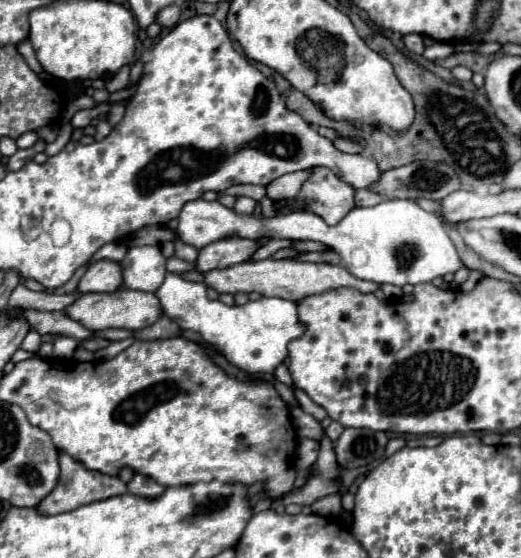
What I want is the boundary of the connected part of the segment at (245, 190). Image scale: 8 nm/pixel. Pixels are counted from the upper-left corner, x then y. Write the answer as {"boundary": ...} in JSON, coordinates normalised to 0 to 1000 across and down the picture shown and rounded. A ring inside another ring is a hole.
{"boundary":[[[459,330],[459,333],[443,333],[443,337],[436,337],[436,341],[424,344],[424,348],[447,351],[466,349],[484,357],[516,357],[511,349],[511,337],[507,333],[466,333],[466,330]]]}

